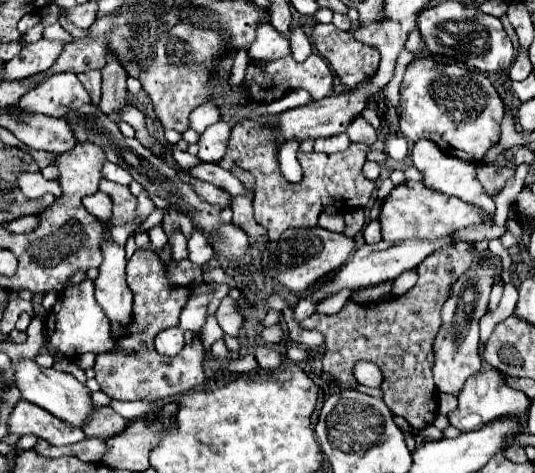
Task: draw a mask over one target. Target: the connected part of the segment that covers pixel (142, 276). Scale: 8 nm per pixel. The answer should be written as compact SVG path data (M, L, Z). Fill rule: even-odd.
M146 249L136 251L132 255L130 267L126 267L126 275L128 275L128 285L134 293L132 321L126 327L118 325L116 321L110 321L112 337L116 341L118 351L96 355L96 365L94 365L96 381L100 383L102 391L118 401L138 401L138 399L158 401L164 397L186 393L192 387L202 385L204 347L202 343L194 343L194 333L186 333L186 345L174 357L160 355L154 347L154 339L162 329L178 325L178 317L190 297L190 289L172 285L166 277L166 265L158 259L156 253Z

